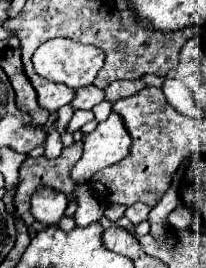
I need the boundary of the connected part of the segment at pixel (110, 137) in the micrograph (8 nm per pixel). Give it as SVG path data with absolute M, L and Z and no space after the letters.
M110 113L110 117L98 127L84 135L84 155L82 161L74 165L72 179L80 185L90 181L90 177L112 163L122 161L132 147L132 139L124 127L124 121L118 113Z

